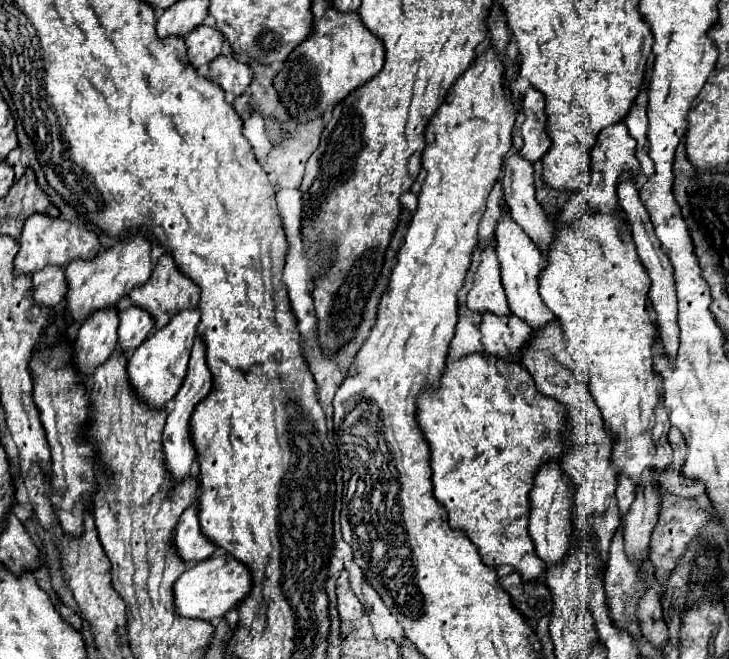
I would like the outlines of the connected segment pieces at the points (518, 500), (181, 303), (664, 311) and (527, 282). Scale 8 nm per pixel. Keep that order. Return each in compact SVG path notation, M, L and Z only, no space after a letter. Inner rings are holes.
M466 354L458 360L448 358L438 386L428 386L416 400L416 420L430 446L430 468L434 498L448 512L450 526L462 530L476 546L488 566L514 566L524 582L542 574L546 564L536 556L528 538L528 492L532 476L546 460L562 454L562 432L566 428L566 408L538 392L530 372L520 362L490 362L488 354Z
M162 256L156 264L156 268L152 270L152 276L148 278L148 284L144 284L144 288L138 288L138 292L132 292L130 296L132 304L146 310L152 318L156 328L166 326L172 316L176 316L182 310L196 310L198 302L200 302L200 290L196 288L196 284L192 280L188 280L174 264L174 260L170 256Z
M628 176L624 178L620 184L618 184L618 204L620 208L624 210L626 214L626 222L628 222L628 228L632 232L632 240L636 244L636 252L650 276L650 292L648 292L648 298L654 306L654 312L656 312L656 324L658 324L658 334L660 334L660 342L664 346L664 352L668 352L668 356L674 356L676 348L678 348L678 336L680 336L680 330L678 330L678 324L676 324L676 292L674 292L674 268L670 264L670 258L664 254L664 250L660 248L660 240L656 240L656 234L654 234L654 226L650 222L650 216L648 216L648 210L644 206L644 202L640 200L640 192L638 192L638 186L636 186L636 178Z
M500 204L500 218L494 226L494 238L496 238L496 254L498 254L498 262L502 266L502 284L504 284L506 296L508 296L510 312L516 314L518 318L526 320L530 326L546 324L546 322L554 320L554 314L540 300L540 292L538 292L536 276L538 276L540 268L544 268L544 264L546 264L542 258L542 252L530 240L530 236L512 220L506 204Z

